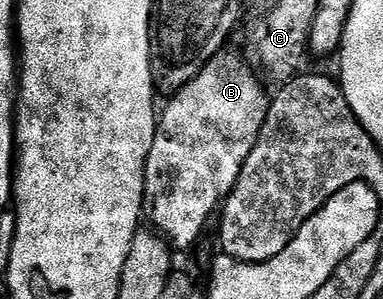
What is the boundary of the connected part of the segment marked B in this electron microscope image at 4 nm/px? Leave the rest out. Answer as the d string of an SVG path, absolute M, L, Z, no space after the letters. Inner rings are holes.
M222 52L218 54L216 58L211 59L211 61L209 61L178 94L172 95L172 97L166 101L169 103L166 104L165 111L163 109L160 111L157 119L155 140L151 144L151 152L145 161L145 195L143 196L143 204L141 205L144 221L148 223L156 233L160 234L161 237L169 243L170 247L177 252L180 252L180 250L191 249L192 246L200 240L201 233L205 230L205 225L207 225L212 218L214 221L219 207L224 203L225 199L229 197L229 193L235 188L235 184L241 175L243 164L247 164L247 156L251 156L251 148L255 148L255 144L259 140L259 132L267 120L267 112L269 111L271 98L268 93L265 95L266 83L262 81L258 71L254 69L252 65L249 67L243 59L236 58L235 55L229 53L230 52Z

